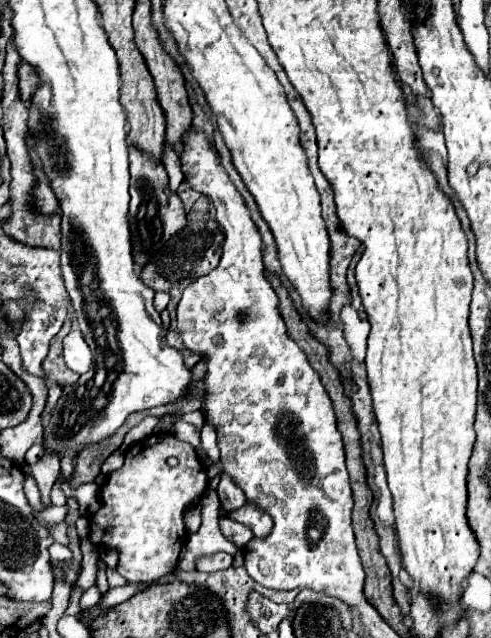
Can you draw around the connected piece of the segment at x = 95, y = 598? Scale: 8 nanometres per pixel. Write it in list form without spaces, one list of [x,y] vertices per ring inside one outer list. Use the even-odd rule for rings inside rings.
[[[89,588],[89,590],[85,590],[83,594],[81,594],[80,598],[80,607],[92,607],[95,606],[99,602],[101,598],[101,592],[99,592],[98,588]]]

